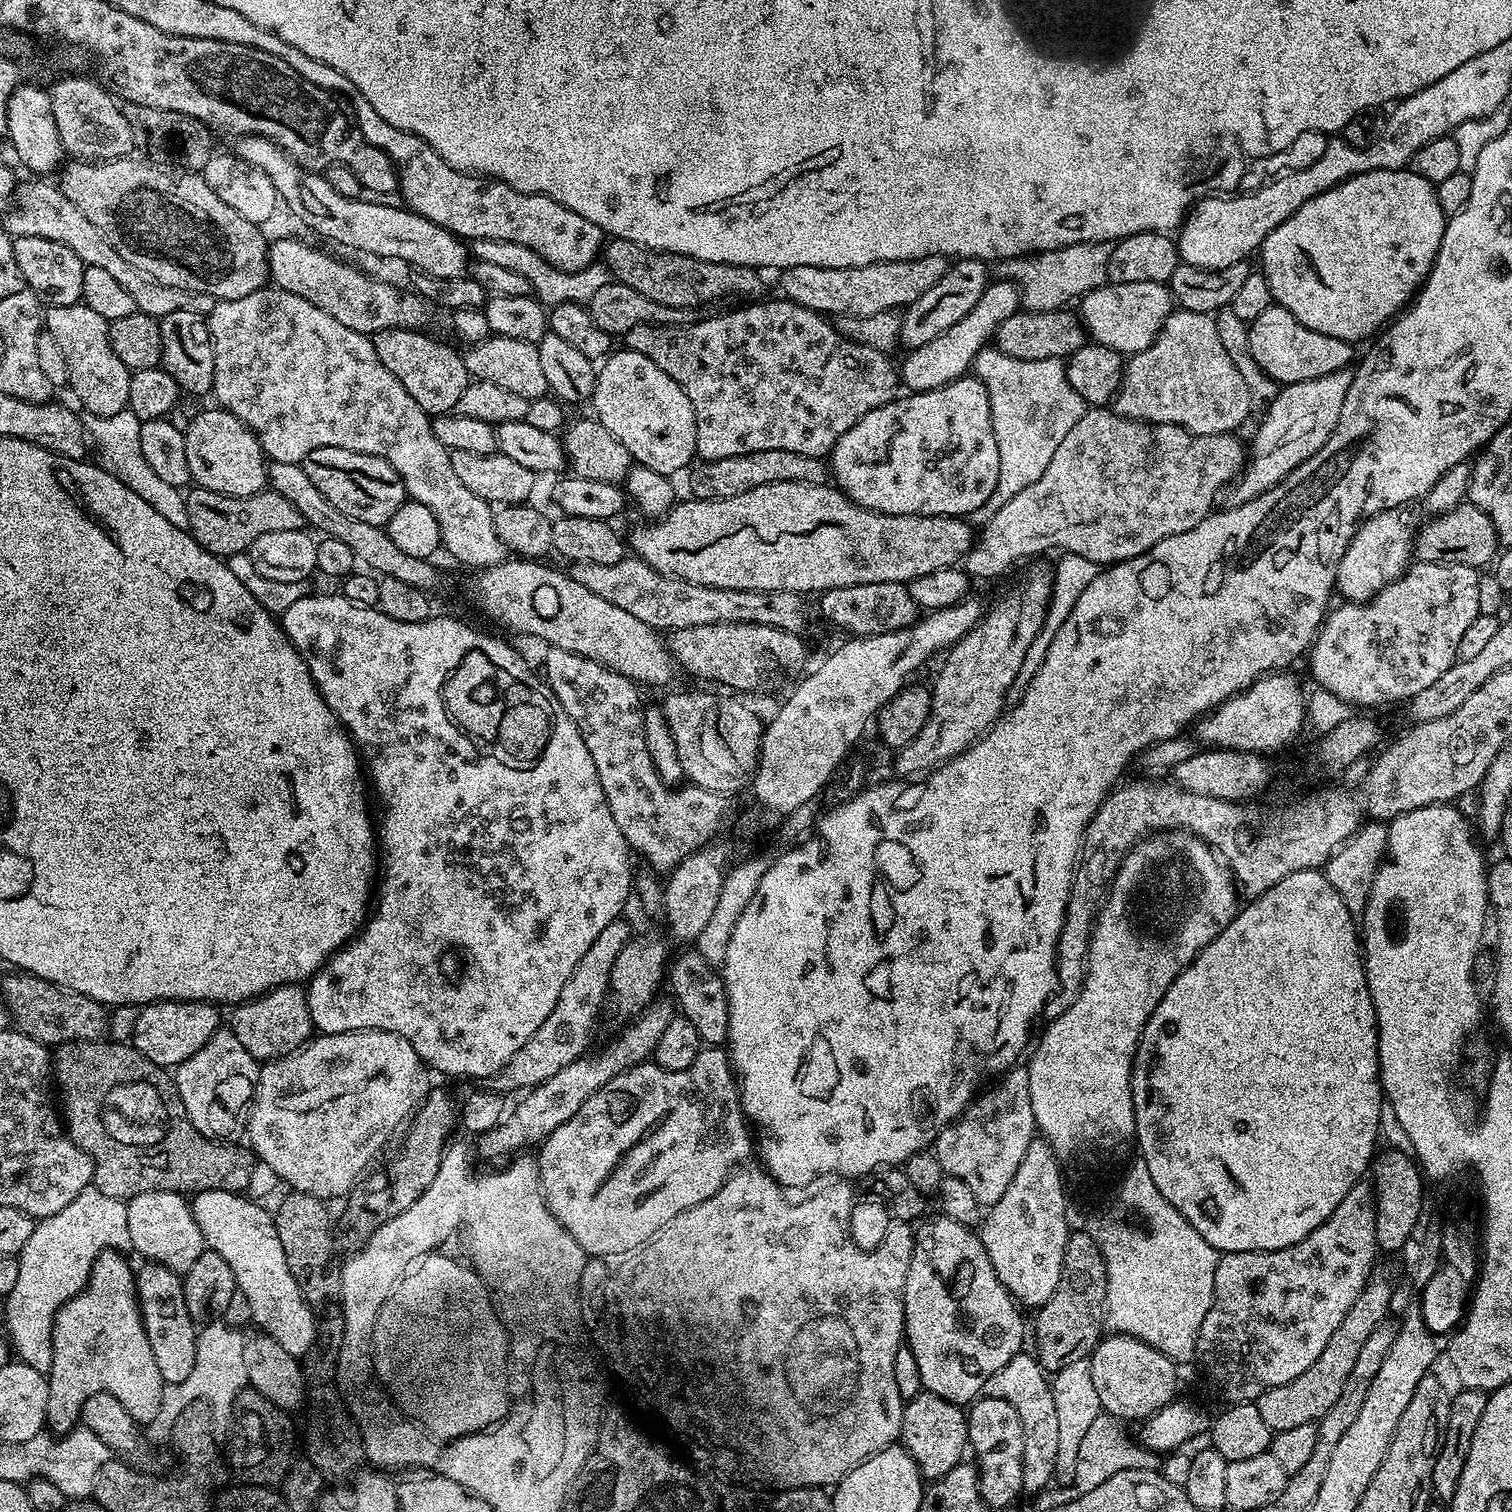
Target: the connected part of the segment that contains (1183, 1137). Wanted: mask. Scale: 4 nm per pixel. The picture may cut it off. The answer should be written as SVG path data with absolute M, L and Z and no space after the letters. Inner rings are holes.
M1313 870L1290 874L1286 878L1282 878L1282 882L1278 882L1278 886L1266 890L1262 895L1248 902L1245 908L1243 905L1237 911L1234 919L1222 930L1222 934L1218 934L1218 938L1209 942L1190 962L1190 966L1184 968L1182 974L1178 974L1178 978L1174 978L1174 982L1165 990L1162 1002L1158 1002L1154 1014L1150 1014L1150 1018L1144 1023L1144 1029L1136 1047L1136 1057L1132 1063L1132 1105L1136 1119L1134 1140L1140 1143L1139 1155L1146 1162L1146 1166L1150 1166L1154 1186L1158 1186L1158 1190L1162 1190L1162 1198L1166 1198L1166 1202L1170 1202L1170 1206L1177 1208L1188 1219L1190 1226L1194 1226L1194 1230L1198 1230L1198 1234L1202 1234L1202 1238L1206 1238L1206 1242L1210 1242L1210 1246L1214 1246L1221 1254L1225 1252L1269 1252L1270 1250L1282 1250L1286 1246L1294 1246L1298 1242L1302 1242L1302 1238L1306 1238L1311 1232L1318 1230L1318 1226L1322 1226L1322 1222L1326 1222L1330 1218L1330 1214L1334 1214L1334 1210L1338 1210L1342 1198L1346 1198L1346 1194L1350 1194L1353 1186L1365 1179L1374 1159L1374 1153L1378 1148L1376 1142L1378 1143L1380 1136L1379 1114L1385 1107L1386 1097L1380 1087L1378 1034L1376 1033L1374 1002L1370 998L1370 990L1364 973L1362 944L1358 939L1358 924L1357 921L1355 924L1352 920L1355 920L1354 914L1346 906L1346 902L1342 902L1342 898L1334 890L1334 886L1330 886L1323 871Z

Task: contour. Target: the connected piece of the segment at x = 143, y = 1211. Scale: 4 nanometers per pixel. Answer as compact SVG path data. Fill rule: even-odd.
M147 1192L127 1201L126 1226L130 1226L132 1248L144 1255L145 1261L161 1264L181 1274L190 1270L198 1254L206 1250L202 1230L194 1220L187 1195L179 1192Z

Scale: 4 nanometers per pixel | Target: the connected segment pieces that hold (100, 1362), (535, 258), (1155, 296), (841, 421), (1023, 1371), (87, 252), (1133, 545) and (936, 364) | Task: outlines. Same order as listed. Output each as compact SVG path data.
M109 1250L98 1254L98 1258L94 1262L94 1266L88 1275L86 1286L74 1298L70 1298L60 1309L54 1318L54 1326L52 1327L52 1365L48 1367L48 1405L44 1411L46 1417L46 1424L53 1433L65 1434L70 1432L73 1428L81 1423L80 1415L82 1414L83 1407L87 1399L92 1394L112 1394L126 1408L132 1415L137 1425L148 1426L151 1425L154 1418L158 1418L158 1410L162 1410L162 1402L164 1401L164 1393L166 1385L162 1374L158 1374L158 1366L154 1362L154 1353L150 1351L150 1338L146 1338L146 1330L144 1323L140 1317L140 1302L136 1299L136 1274L133 1265L128 1265L128 1260L123 1251Z
M476 239L471 241L470 252L476 260L497 263L498 266L505 267L509 271L515 271L522 278L526 278L532 286L533 295L548 308L566 303L586 304L598 290L612 282L608 265L603 262L594 263L580 271L566 272L553 267L536 251L531 250L530 247L521 246L514 242Z
M1109 282L1103 284L1101 288L1090 290L1078 304L1078 315L1084 321L1087 335L1095 343L1105 344L1107 348L1113 348L1121 354L1146 350L1146 346L1150 346L1150 342L1154 342L1154 338L1162 330L1166 318L1172 315L1173 311L1174 301L1167 283L1159 284L1158 282L1122 282L1121 284Z
M764 298L759 302L748 302L743 306L736 306L740 308L734 309L733 312L724 312L721 316L705 315L693 324L634 326L634 330L624 333L622 337L623 347L627 351L633 354L646 354L646 358L650 358L650 362L654 362L654 366L658 366L658 370L666 370L666 374L670 374L670 378L674 378L674 382L678 382L678 386L682 386L686 398L690 398L690 406L694 410L694 418L696 419L696 456L701 461L721 460L762 450L790 450L794 454L824 458L831 453L838 438L846 430L850 430L850 426L858 423L866 413L897 399L898 391L896 392L895 386L892 385L894 364L892 368L891 362L883 356L884 352L881 349L862 346L850 339L849 336L843 336L842 333L836 331L835 323L827 315L810 310L787 298L768 299Z
M1022 1350L1002 1370L986 1378L983 1395L1002 1398L1018 1410L1024 1435L1024 1492L1039 1494L1053 1483L1058 1449L1058 1411L1049 1377L1031 1351Z
M32 178L29 184L21 183L17 187L14 203L7 209L9 212L2 220L2 226L9 236L50 238L52 242L70 246L70 250L74 250L74 254L82 258L85 266L102 266L102 270L108 271L123 288L130 290L136 303L136 311L144 312L147 316L159 318L174 314L174 310L194 310L194 314L207 314L214 310L216 297L182 290L178 286L166 286L158 282L158 278L146 274L146 270L130 266L130 262L126 262L126 258L122 258L122 254L114 250L106 234L102 234L102 230L98 230L98 226L94 226L94 222L90 222L90 218L86 218L86 214L82 214L82 210L78 210L78 206L74 206L74 202L70 202L70 198L66 198L66 194L62 194L55 183L47 184L44 180L47 179Z
M1104 406L1089 407L1082 414L1082 418L1078 418L1078 422L1074 422L1070 434L1066 434L1066 438L1062 438L1058 450L1054 450L1054 458L1050 458L1050 466L1046 466L1042 478L1038 478L1038 482L1030 482L1030 486L1026 486L1026 490L1018 490L1018 494L1014 494L1014 498L1010 498L1010 502L1006 502L1002 506L1002 510L998 510L988 520L983 521L981 528L984 529L981 532L979 529L971 550L968 551L967 556L963 557L962 567L969 577L976 579L977 576L980 580L992 580L995 576L1002 575L1015 560L1034 556L1038 552L1048 552L1051 548L1058 548L1057 550L1061 553L1080 554L1083 558L1088 558L1090 562L1099 566L1120 564L1124 560L1141 556L1143 552L1150 550L1150 546L1162 542L1162 538L1170 538L1174 534L1182 534L1182 530L1190 530L1194 526L1198 526L1198 522L1202 522L1202 518L1213 511L1215 504L1212 503L1215 502L1216 495L1224 487L1225 491L1244 471L1246 444L1245 441L1243 444L1238 437L1239 435L1227 432L1213 436L1196 436L1194 433L1187 432L1184 428L1173 424L1148 424L1145 420L1128 420L1124 416L1116 415L1115 411Z
M993 279L988 289L978 298L974 310L966 314L966 318L960 319L946 334L938 334L926 346L918 346L907 353L904 365L899 365L898 376L904 379L904 384L909 393L925 392L934 390L938 386L946 386L950 382L959 380L971 369L972 363L976 361L978 353L989 347L990 341L995 337L998 326L1006 322L1014 313L1021 311L1022 301L1020 299L1020 285L1014 280Z

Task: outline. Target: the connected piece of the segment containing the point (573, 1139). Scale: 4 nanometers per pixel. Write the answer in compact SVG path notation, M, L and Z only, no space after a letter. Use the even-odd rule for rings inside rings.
M720 1046L701 1047L698 1058L686 1066L686 1070L666 1070L660 1068L654 1062L645 1062L610 1078L602 1090L590 1094L586 1102L582 1102L582 1110L574 1114L558 1130L554 1130L539 1145L538 1163L540 1166L540 1189L544 1192L544 1201L556 1218L582 1246L582 1250L589 1257L603 1256L605 1258L623 1252L634 1252L637 1248L650 1239L670 1218L682 1214L682 1210L690 1210L690 1206L698 1206L698 1202L706 1202L726 1183L728 1177L745 1163L748 1155L754 1152L754 1132L750 1127L750 1121L744 1114L744 1108L740 1104L740 1091L736 1085L736 1074L732 1071L732 1062L728 1058L728 1053Z

